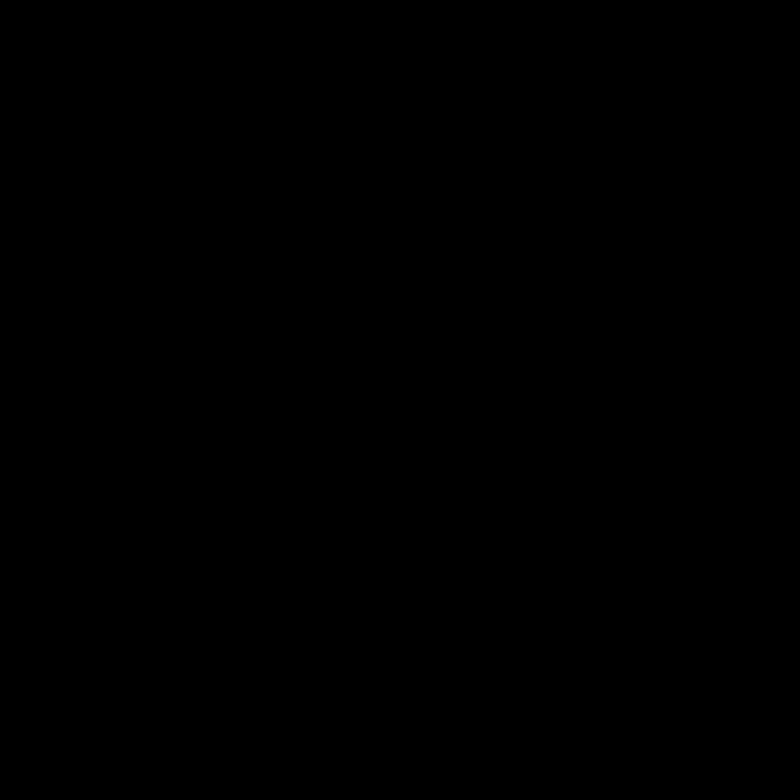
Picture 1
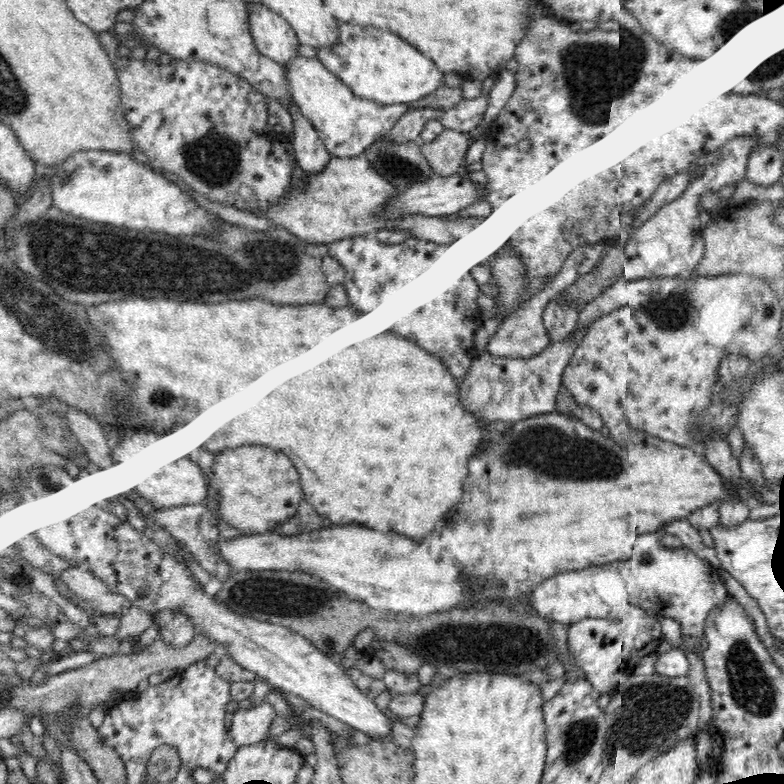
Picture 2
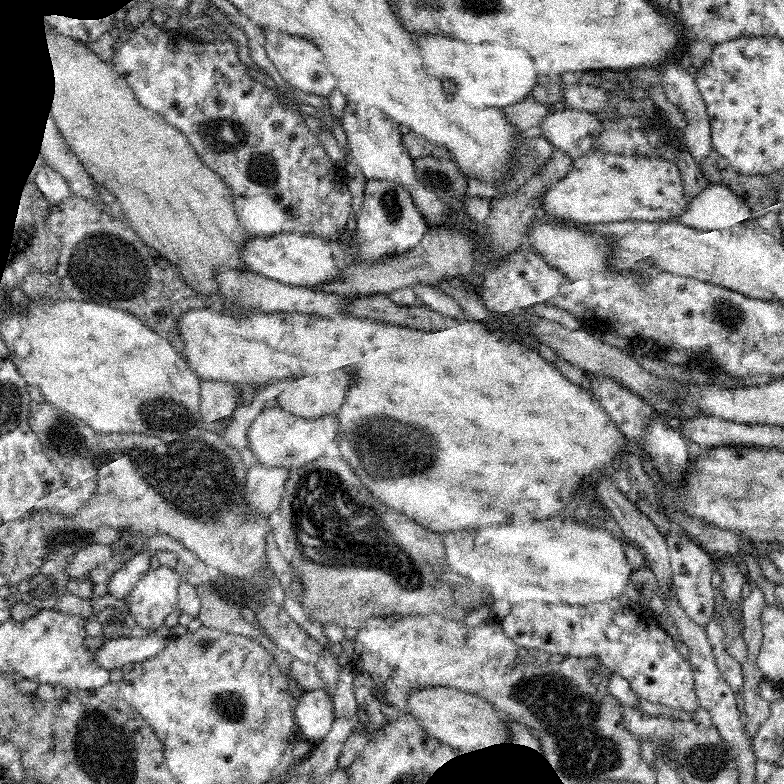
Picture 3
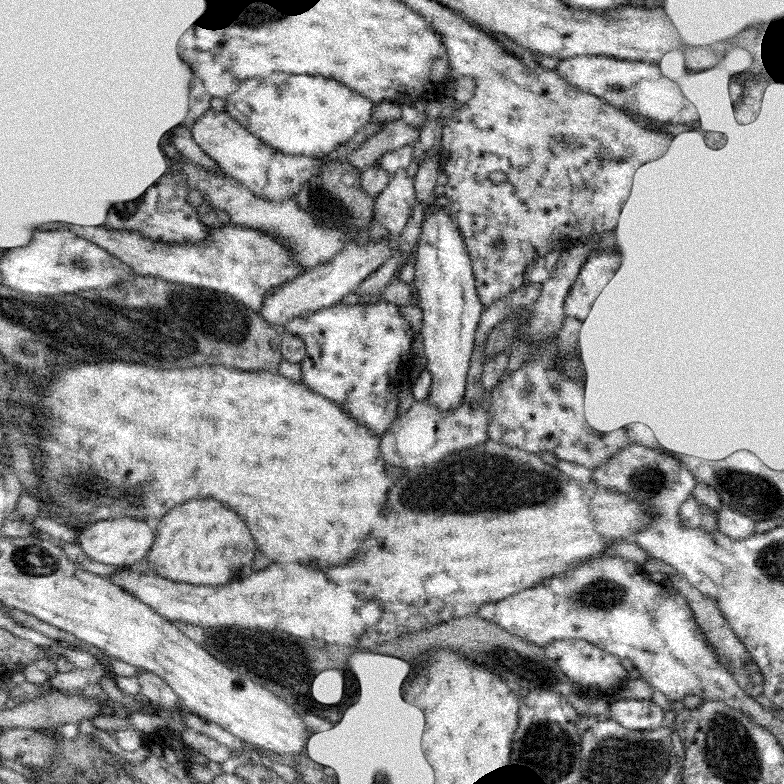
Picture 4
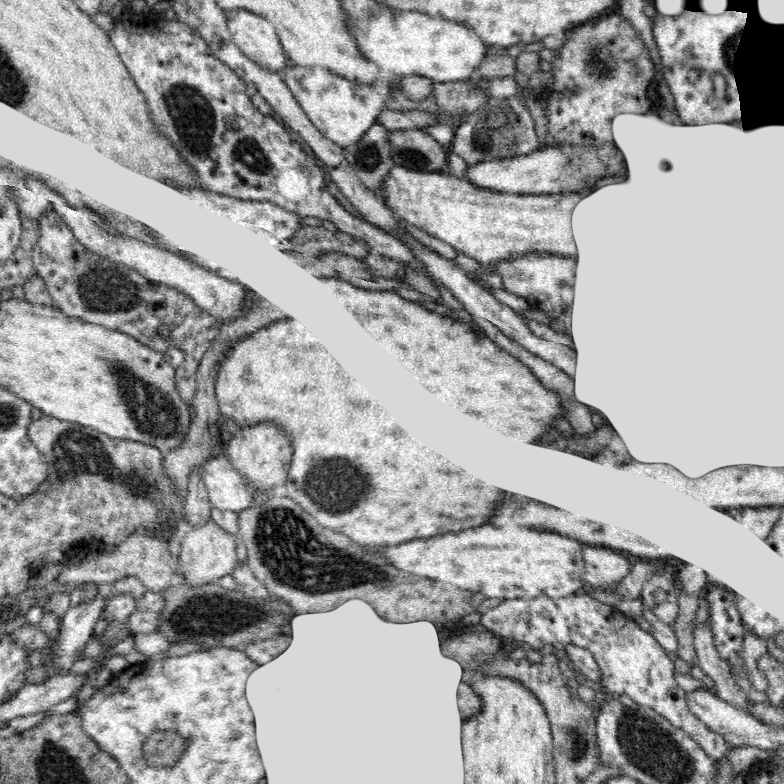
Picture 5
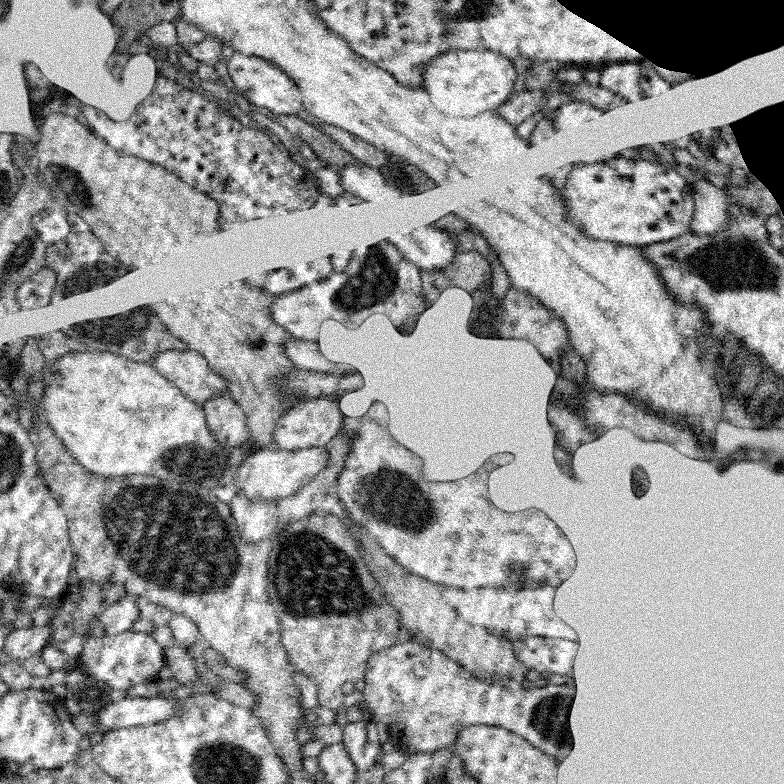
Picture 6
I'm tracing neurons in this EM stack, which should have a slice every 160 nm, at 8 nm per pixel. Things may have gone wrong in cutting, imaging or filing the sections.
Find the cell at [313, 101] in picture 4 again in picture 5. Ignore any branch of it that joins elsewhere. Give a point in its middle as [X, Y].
[408, 44]

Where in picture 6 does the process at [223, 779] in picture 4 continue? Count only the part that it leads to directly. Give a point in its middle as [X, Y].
[341, 775]

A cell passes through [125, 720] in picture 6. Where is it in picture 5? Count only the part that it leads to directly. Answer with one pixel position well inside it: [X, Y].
[37, 698]

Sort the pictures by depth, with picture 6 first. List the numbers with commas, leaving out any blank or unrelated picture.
6, 3, 5, 2, 4

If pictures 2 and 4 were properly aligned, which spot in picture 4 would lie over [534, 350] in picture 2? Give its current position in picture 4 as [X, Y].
[474, 378]

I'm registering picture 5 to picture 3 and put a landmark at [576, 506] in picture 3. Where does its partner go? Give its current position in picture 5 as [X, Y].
[547, 513]

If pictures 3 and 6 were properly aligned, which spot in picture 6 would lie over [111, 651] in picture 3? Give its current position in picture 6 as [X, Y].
[80, 723]

